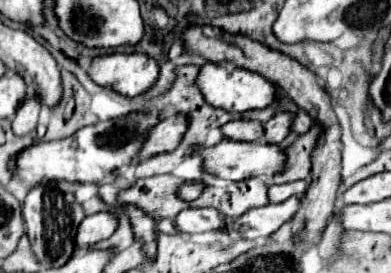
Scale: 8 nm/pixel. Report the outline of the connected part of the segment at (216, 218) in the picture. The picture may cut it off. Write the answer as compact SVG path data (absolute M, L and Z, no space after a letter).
M186 208L182 210L176 220L176 228L186 234L196 234L196 232L206 232L206 230L224 230L226 218L214 210L214 208Z

